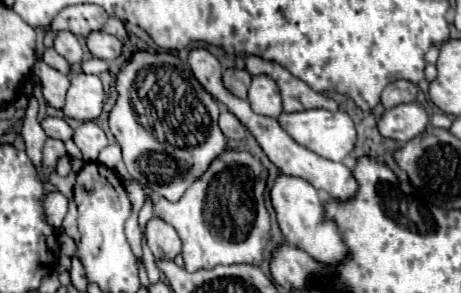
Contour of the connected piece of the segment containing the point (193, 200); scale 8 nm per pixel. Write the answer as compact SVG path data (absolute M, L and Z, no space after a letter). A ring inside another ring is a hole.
M226 150L178 202L154 198L154 216L174 226L182 240L188 272L218 264L262 264L262 250L270 238L270 216L264 206L266 178L266 168L250 152Z

